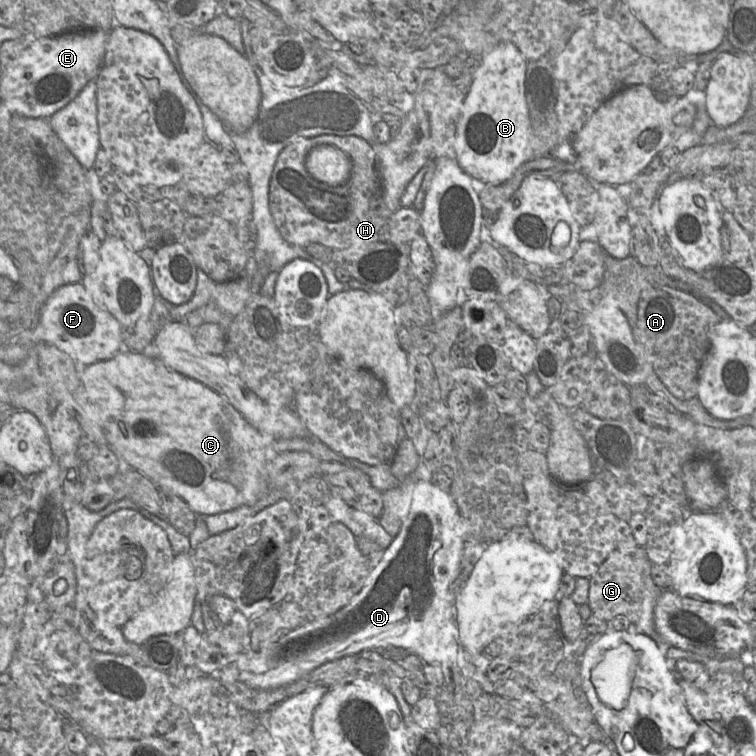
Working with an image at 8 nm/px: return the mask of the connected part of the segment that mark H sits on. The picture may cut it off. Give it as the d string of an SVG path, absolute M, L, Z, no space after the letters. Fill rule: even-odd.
M319 135L303 138L289 144L276 160L269 184L269 209L283 239L297 253L297 258L308 260L321 268L328 265L346 269L351 278L368 286L371 292L385 297L393 308L409 300L409 285L413 279L411 242L395 244L388 238L390 211L383 199L381 182L377 171L377 157L373 145L357 136ZM319 145L333 145L344 152L351 162L351 175L345 184L329 186L308 173L306 159L312 149Z

